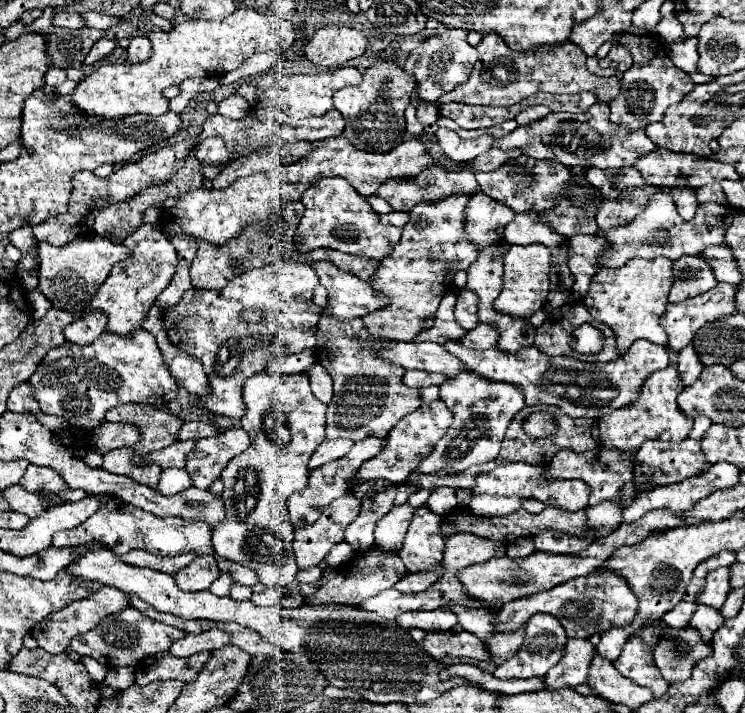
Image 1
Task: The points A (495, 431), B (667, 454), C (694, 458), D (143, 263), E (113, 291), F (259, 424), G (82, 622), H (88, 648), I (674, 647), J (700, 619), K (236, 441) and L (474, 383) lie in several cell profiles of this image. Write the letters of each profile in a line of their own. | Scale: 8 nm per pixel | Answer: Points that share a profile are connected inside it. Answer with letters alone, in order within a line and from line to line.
A L
B C
D E
F
G
H
I
J
K

